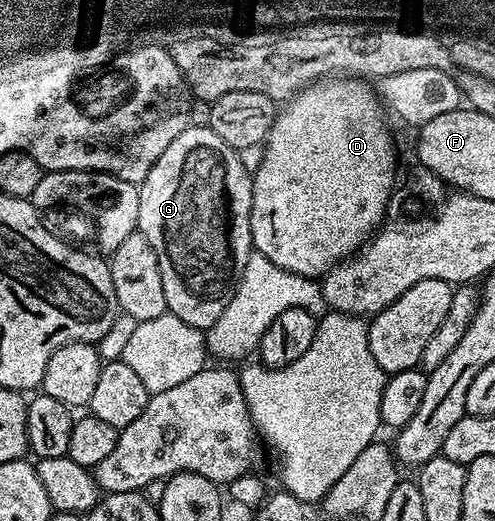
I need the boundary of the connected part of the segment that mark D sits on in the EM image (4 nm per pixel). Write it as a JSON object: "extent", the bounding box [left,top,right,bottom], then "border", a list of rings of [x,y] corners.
{"extent":[251,78,395,278],"border":[[[328,78],[322,82],[316,82],[304,88],[302,92],[296,92],[290,100],[286,101],[285,106],[278,109],[275,120],[270,130],[267,131],[265,147],[262,149],[263,157],[259,160],[259,169],[254,169],[251,178],[253,190],[251,242],[254,251],[265,254],[265,258],[281,266],[281,270],[298,276],[322,278],[327,275],[330,268],[334,268],[347,257],[355,255],[384,223],[383,215],[387,212],[387,199],[391,196],[391,183],[395,180],[395,144],[391,141],[391,132],[387,129],[386,118],[383,117],[384,105],[376,93],[376,97],[371,93],[371,88],[367,84],[370,83],[359,78]]]}

